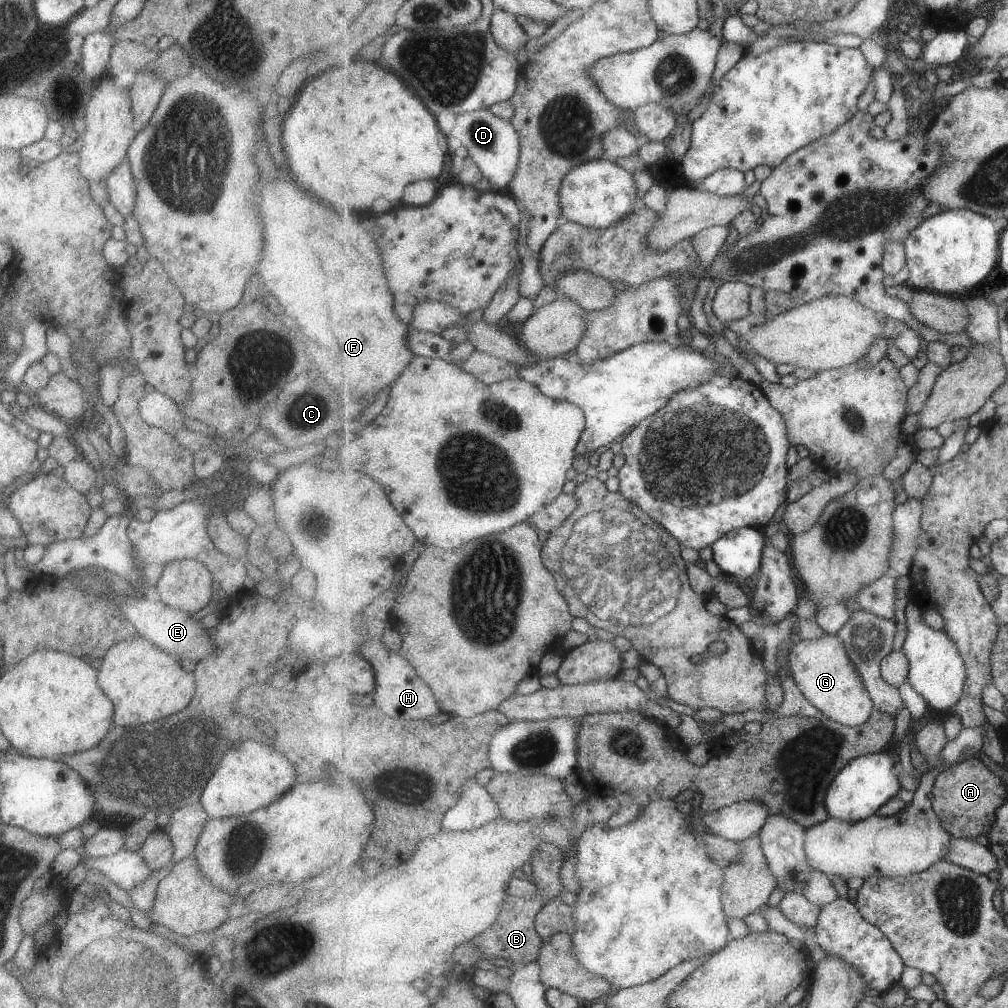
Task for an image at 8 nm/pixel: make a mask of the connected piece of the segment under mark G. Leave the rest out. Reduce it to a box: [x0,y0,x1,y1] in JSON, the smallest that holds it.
[789,634,875,727]

